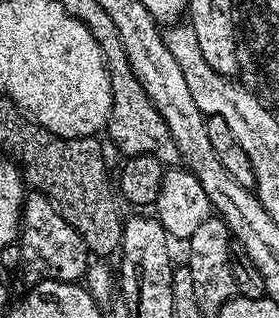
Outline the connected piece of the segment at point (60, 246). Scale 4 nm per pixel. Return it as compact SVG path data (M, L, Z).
M31 192L23 199L23 217L17 239L23 270L31 280L79 282L86 275L89 251L81 236L67 223L65 216L41 193Z

